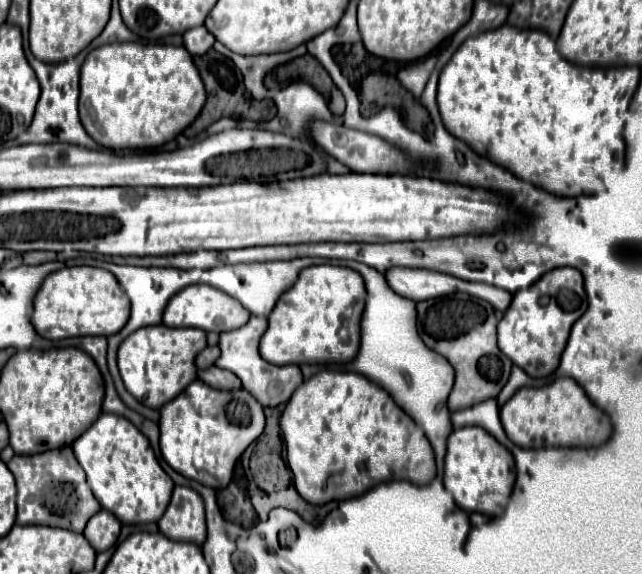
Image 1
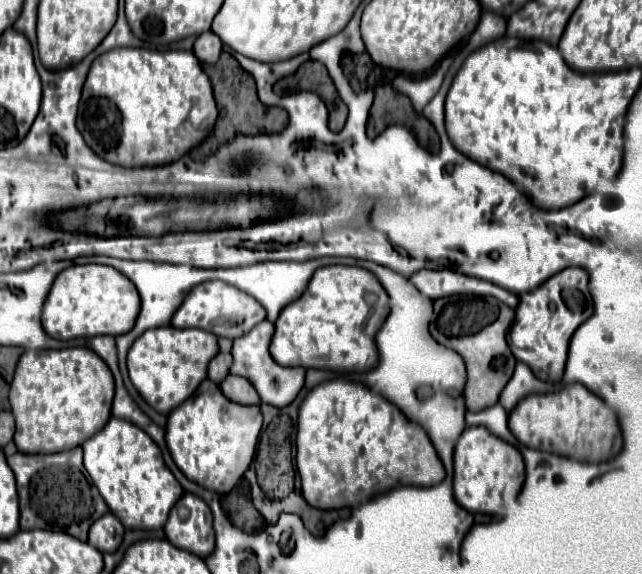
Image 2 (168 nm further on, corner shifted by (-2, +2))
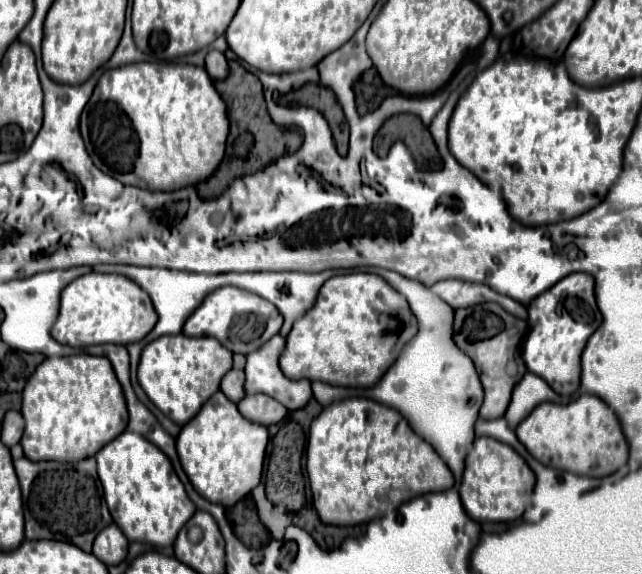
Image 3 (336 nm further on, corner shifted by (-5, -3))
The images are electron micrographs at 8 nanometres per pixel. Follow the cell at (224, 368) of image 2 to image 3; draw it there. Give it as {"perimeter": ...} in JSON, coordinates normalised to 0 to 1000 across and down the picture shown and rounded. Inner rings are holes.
{"perimeter":[[[358,643],[343,667],[343,681],[358,695],[358,699],[374,699],[380,688],[380,646],[377,643]]]}

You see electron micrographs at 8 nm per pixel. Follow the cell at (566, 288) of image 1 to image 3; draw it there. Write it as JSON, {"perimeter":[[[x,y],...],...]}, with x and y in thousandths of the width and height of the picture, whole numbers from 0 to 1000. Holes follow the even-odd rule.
{"perimeter":[[[916,476],[882,479],[822,531],[822,580],[813,601],[813,625],[822,646],[844,657],[872,688],[894,685],[903,660],[903,615],[935,563],[938,549],[925,521],[925,483]]]}

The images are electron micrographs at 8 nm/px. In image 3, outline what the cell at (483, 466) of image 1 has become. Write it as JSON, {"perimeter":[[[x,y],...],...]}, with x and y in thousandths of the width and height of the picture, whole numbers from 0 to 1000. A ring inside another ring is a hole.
{"perimeter":[[[741,761],[726,796],[717,866],[726,894],[738,908],[801,908],[826,880],[832,824],[822,807],[794,779],[766,761]]]}

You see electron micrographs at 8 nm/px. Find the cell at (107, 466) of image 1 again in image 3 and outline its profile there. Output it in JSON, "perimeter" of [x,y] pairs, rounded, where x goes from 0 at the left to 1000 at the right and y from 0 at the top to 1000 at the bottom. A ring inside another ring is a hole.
{"perimeter":[[[206,751],[187,754],[146,796],[165,880],[178,911],[193,922],[196,936],[243,953],[268,949],[280,918],[302,897],[305,883],[293,869],[262,796],[240,772]]]}

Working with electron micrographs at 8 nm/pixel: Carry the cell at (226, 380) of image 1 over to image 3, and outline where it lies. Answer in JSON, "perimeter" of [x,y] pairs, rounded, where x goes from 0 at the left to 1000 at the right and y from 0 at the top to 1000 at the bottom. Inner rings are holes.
{"perimeter":[[[399,685],[399,688],[380,688],[371,702],[368,702],[371,716],[389,730],[389,733],[399,733],[405,740],[424,740],[424,737],[433,737],[445,726],[449,713],[442,713],[442,706],[436,706],[433,699],[427,699],[424,692],[417,688],[408,688],[408,685]]]}

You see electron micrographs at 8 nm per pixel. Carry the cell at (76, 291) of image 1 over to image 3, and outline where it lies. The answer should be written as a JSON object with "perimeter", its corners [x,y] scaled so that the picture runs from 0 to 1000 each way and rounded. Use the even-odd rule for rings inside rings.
{"perimeter":[[[137,476],[112,493],[106,493],[93,517],[93,545],[81,570],[81,587],[109,605],[187,598],[199,601],[206,594],[224,591],[231,573],[243,563],[243,545],[237,545],[237,524],[212,493],[193,479],[168,476]]]}

